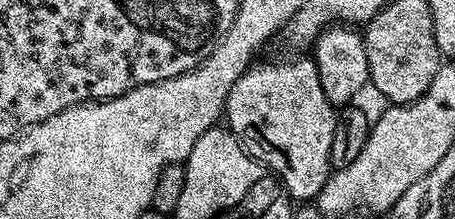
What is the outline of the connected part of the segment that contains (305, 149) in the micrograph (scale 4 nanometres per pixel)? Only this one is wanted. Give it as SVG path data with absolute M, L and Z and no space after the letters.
M307 56L307 58L283 58L280 62L258 62L246 70L237 80L237 84L233 84L233 88L227 93L226 125L239 139L243 149L258 162L262 162L282 182L283 189L292 199L318 199L321 188L333 173L329 148L333 144L337 110L325 96L321 76L315 67L315 59Z

